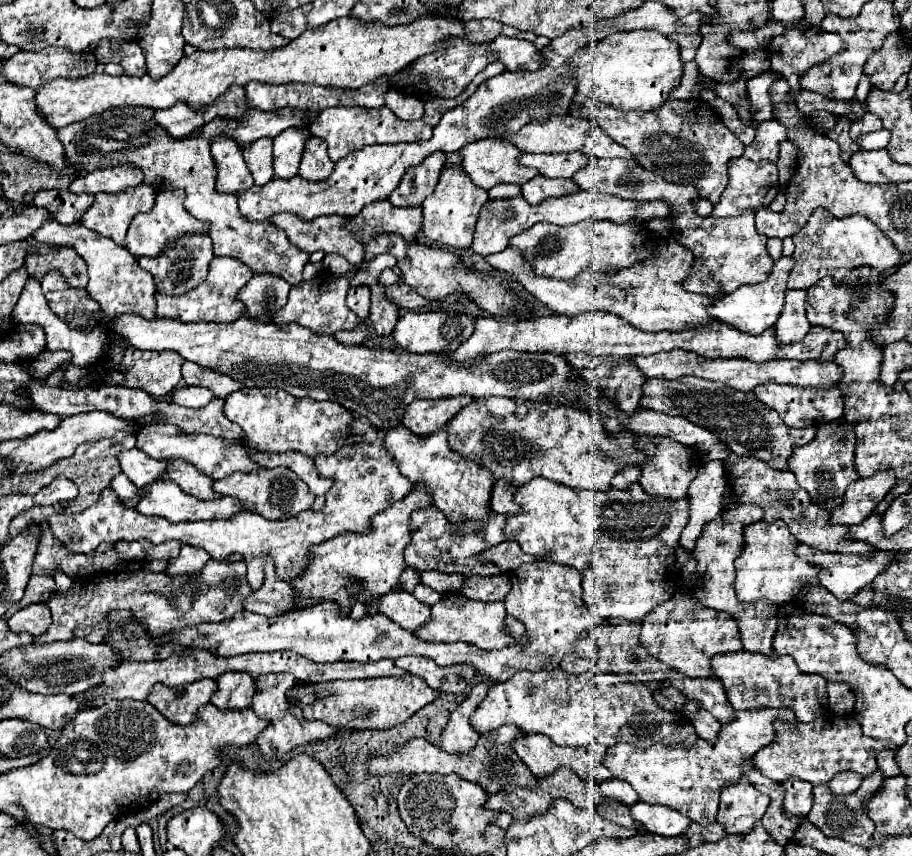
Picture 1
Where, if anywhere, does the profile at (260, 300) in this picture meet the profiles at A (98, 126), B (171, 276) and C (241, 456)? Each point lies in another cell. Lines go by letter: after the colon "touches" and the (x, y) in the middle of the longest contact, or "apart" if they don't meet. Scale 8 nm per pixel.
A: touches (275, 275)
B: apart
C: apart

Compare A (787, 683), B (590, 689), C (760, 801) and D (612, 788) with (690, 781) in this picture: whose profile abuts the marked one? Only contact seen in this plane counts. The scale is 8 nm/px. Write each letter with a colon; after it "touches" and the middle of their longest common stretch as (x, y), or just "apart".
A: touches (772, 707)
B: touches (641, 746)
C: touches (721, 792)
D: touches (629, 785)

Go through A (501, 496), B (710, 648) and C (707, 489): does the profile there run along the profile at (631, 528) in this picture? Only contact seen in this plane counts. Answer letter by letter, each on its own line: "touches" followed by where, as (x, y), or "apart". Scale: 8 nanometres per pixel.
A: touches (515, 503)
B: touches (657, 604)
C: touches (686, 521)

